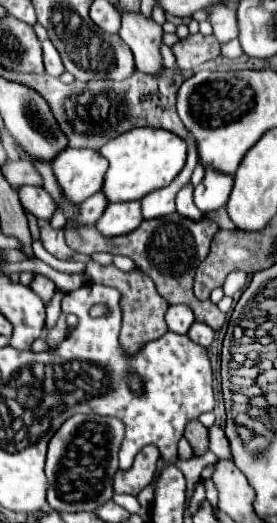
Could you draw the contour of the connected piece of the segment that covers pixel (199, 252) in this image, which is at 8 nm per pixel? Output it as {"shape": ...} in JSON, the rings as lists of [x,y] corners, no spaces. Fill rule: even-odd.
{"shape":[[[33,160],[33,164],[37,166],[37,170],[43,174],[45,180],[45,190],[51,194],[51,198],[63,208],[65,218],[67,218],[67,226],[65,226],[65,242],[71,250],[79,252],[79,254],[87,254],[91,256],[93,252],[109,252],[109,254],[123,254],[129,256],[137,268],[141,268],[147,276],[151,276],[151,280],[155,282],[159,294],[169,302],[169,304],[187,304],[195,318],[207,326],[211,326],[213,330],[219,330],[225,322],[225,314],[211,302],[211,300],[197,300],[193,294],[193,276],[195,276],[195,266],[199,266],[211,248],[213,236],[217,234],[217,224],[209,218],[203,218],[199,222],[191,222],[189,218],[183,218],[181,214],[169,214],[163,218],[155,218],[155,220],[143,220],[141,226],[137,230],[133,230],[131,234],[125,236],[115,236],[115,238],[105,238],[103,234],[99,234],[99,230],[95,226],[83,226],[83,228],[71,228],[71,220],[77,214],[79,204],[71,204],[67,200],[67,196],[63,194],[51,164],[47,162],[37,162]]]}

